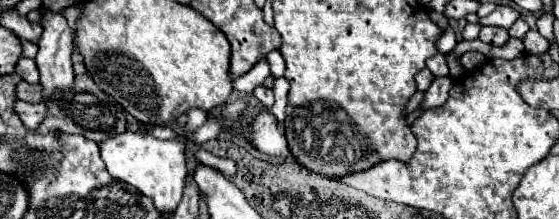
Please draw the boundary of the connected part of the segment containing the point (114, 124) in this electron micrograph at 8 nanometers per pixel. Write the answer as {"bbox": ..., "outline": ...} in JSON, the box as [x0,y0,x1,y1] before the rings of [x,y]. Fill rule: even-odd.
{"bbox":[16,74,126,142],"outline":[[[88,74],[76,76],[72,88],[56,90],[52,96],[44,96],[44,90],[40,84],[28,84],[22,80],[16,86],[16,98],[24,100],[24,102],[32,102],[32,104],[40,104],[40,102],[46,104],[44,124],[38,126],[40,134],[58,130],[58,132],[66,132],[66,134],[80,134],[88,140],[100,142],[100,140],[106,140],[108,136],[116,136],[126,130],[126,116],[124,116],[124,110],[120,108],[120,104],[116,104],[106,92],[102,92]]]}

